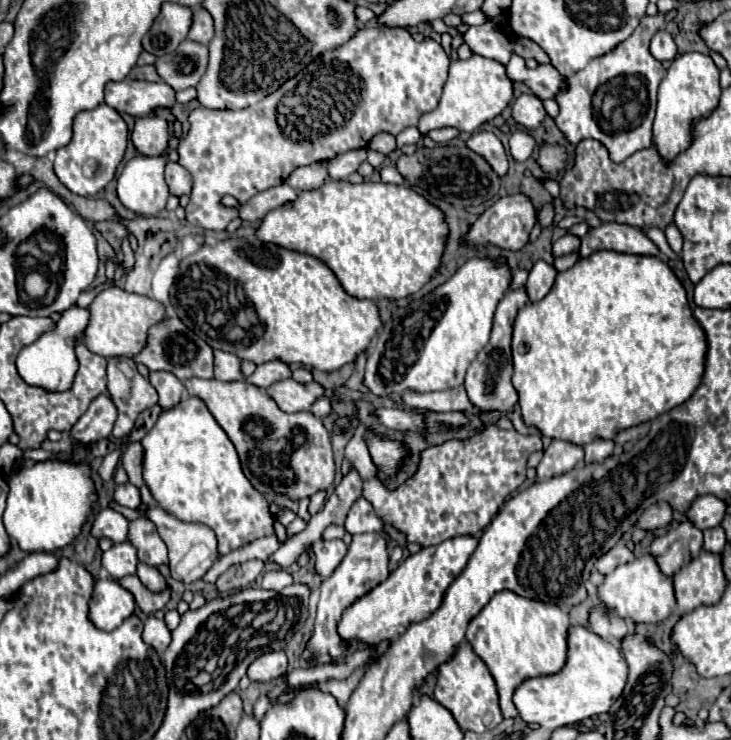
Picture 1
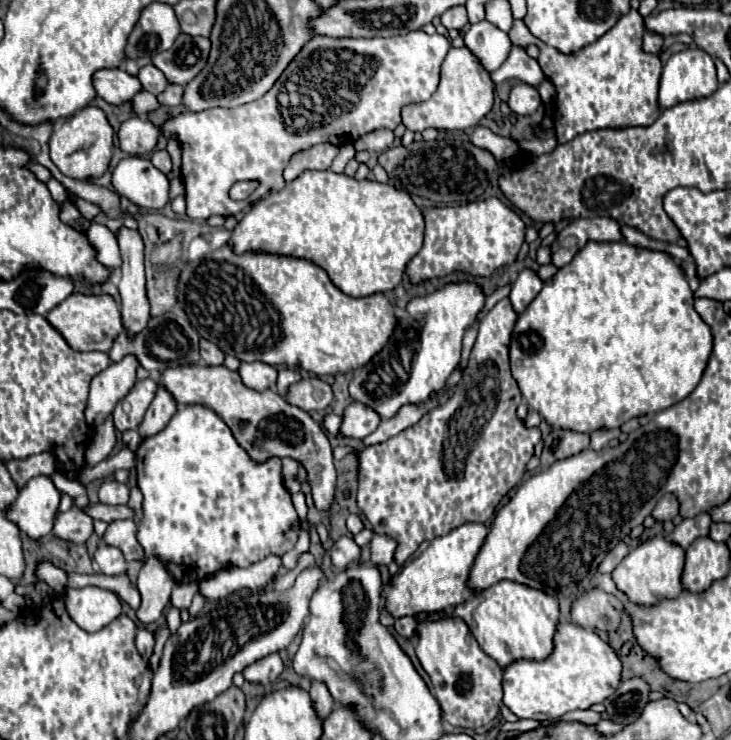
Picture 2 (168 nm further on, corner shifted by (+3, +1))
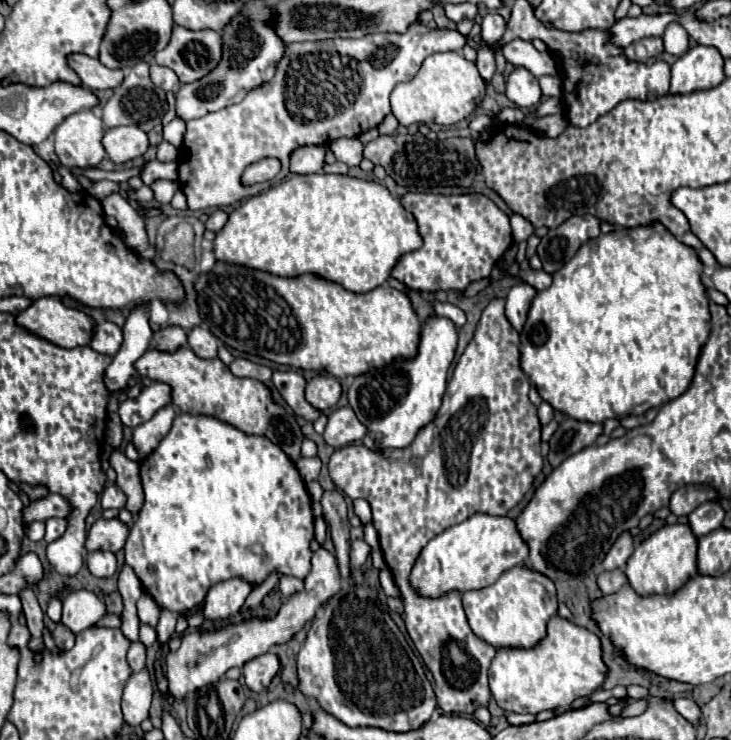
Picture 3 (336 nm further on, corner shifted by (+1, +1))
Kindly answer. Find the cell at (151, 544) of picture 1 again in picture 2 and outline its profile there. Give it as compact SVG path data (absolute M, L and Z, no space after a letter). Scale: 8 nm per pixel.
M115 520L109 524L109 528L105 530L105 534L101 536L99 542L119 548L127 562L141 560L143 550L137 542L135 532L137 532L137 524L133 520Z

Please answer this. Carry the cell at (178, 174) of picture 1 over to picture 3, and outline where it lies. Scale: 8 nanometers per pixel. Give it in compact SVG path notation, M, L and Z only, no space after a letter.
M161 142L157 146L157 160L159 162L173 162L173 160L177 160L177 154L179 154L179 150L175 146L171 146L169 142Z

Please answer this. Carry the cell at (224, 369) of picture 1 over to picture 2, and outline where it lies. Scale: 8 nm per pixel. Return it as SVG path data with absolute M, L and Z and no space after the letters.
M201 338L199 350L201 350L201 360L203 360L205 364L209 364L209 366L219 366L219 364L223 364L223 358L225 358L225 356L223 356L223 352L221 352L217 346L213 346L213 342Z

